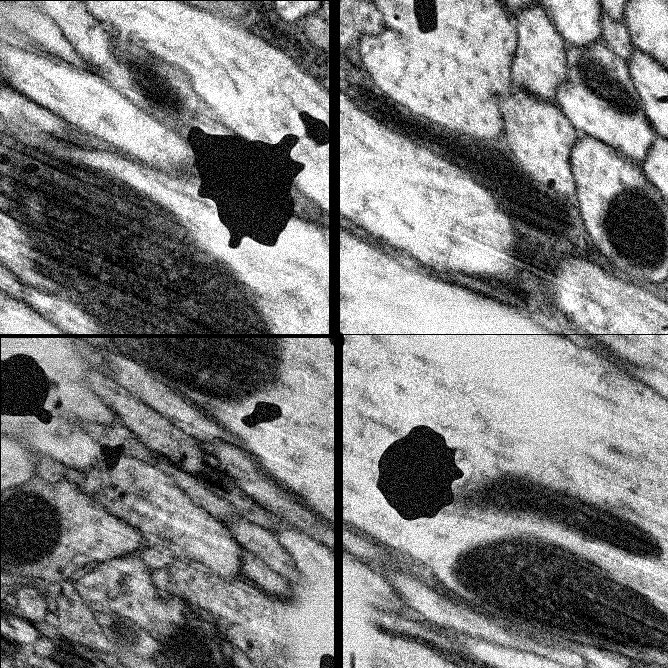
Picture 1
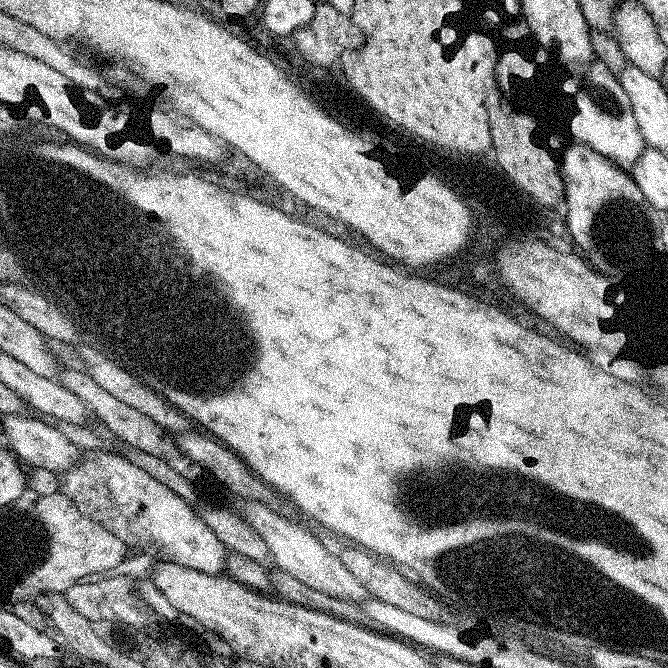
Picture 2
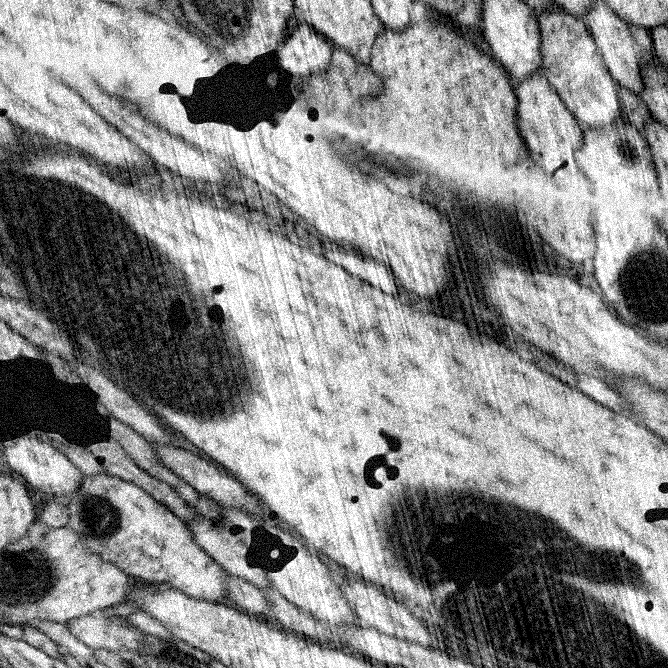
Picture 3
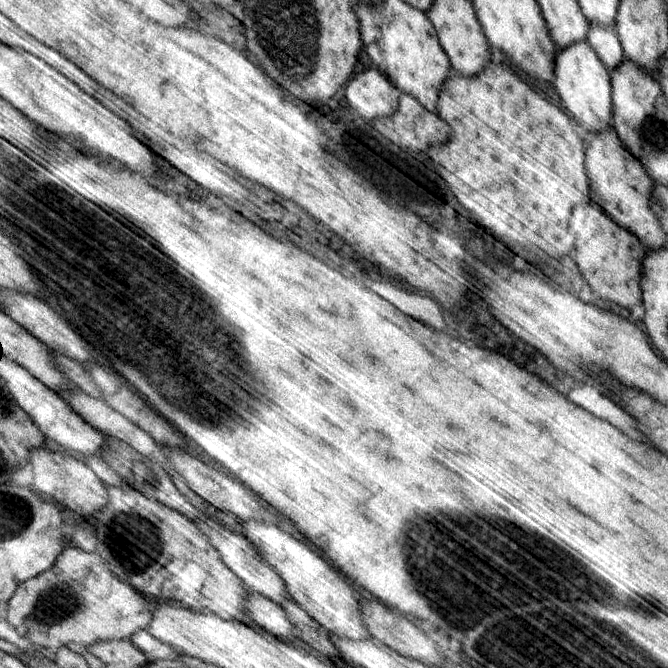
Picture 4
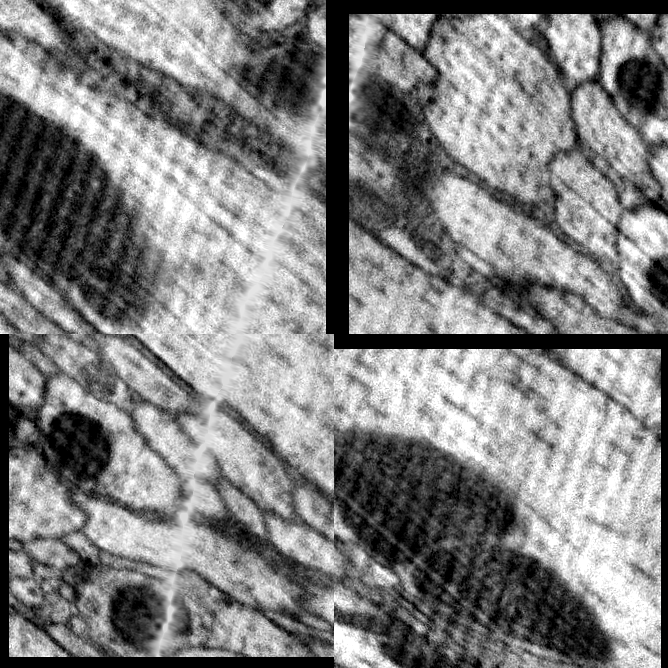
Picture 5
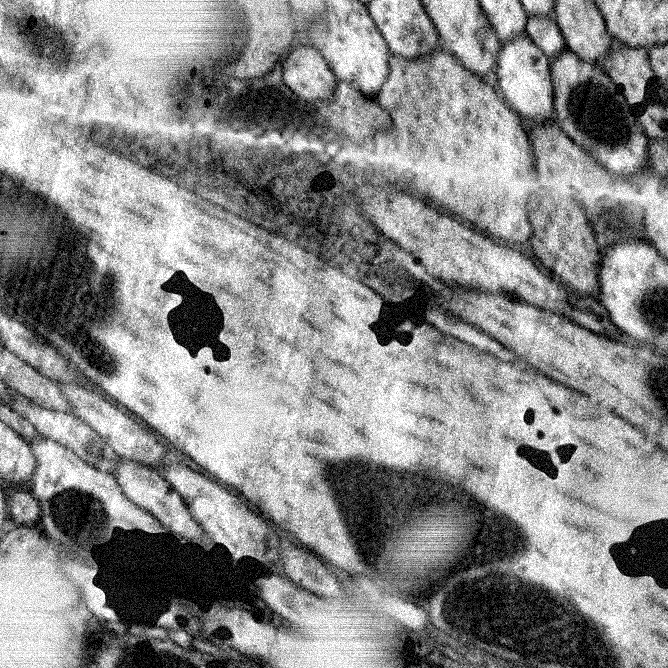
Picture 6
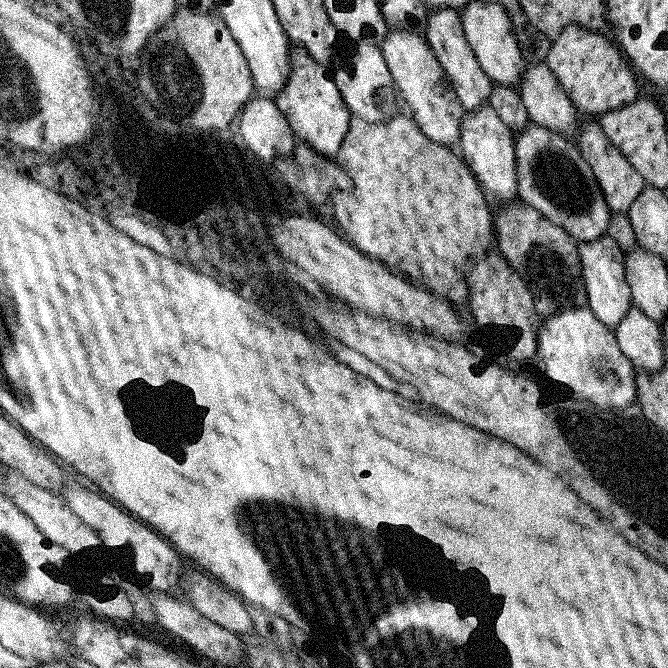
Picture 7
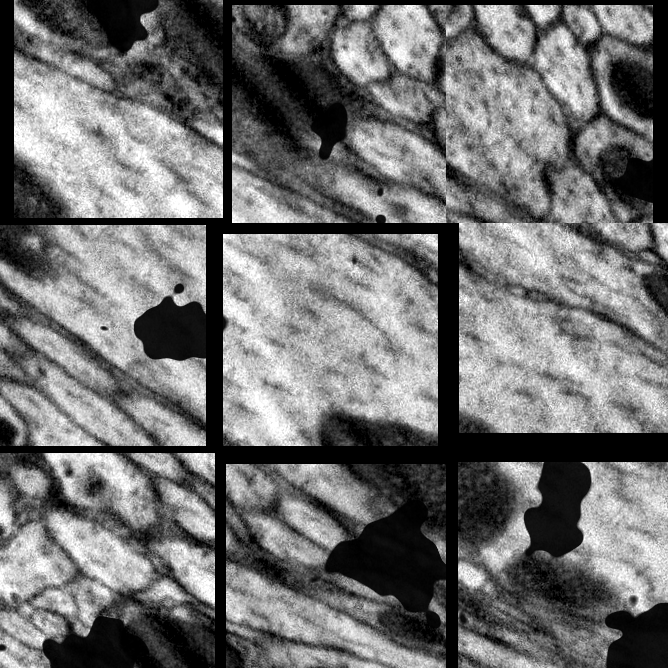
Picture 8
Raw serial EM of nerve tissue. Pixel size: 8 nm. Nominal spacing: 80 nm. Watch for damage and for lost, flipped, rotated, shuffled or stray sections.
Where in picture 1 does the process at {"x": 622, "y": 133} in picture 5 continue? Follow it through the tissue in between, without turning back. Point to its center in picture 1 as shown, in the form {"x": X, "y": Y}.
{"x": 541, "y": 67}

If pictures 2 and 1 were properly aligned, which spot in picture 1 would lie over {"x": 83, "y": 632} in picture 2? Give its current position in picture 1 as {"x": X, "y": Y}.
{"x": 78, "y": 621}

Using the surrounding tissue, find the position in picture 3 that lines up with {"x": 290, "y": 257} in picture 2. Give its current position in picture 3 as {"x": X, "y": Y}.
{"x": 316, "y": 294}

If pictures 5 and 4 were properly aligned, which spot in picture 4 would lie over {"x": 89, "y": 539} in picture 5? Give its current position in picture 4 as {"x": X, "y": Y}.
{"x": 141, "y": 636}

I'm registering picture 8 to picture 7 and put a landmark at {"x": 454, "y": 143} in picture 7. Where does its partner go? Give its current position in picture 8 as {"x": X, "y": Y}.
{"x": 520, "y": 46}

